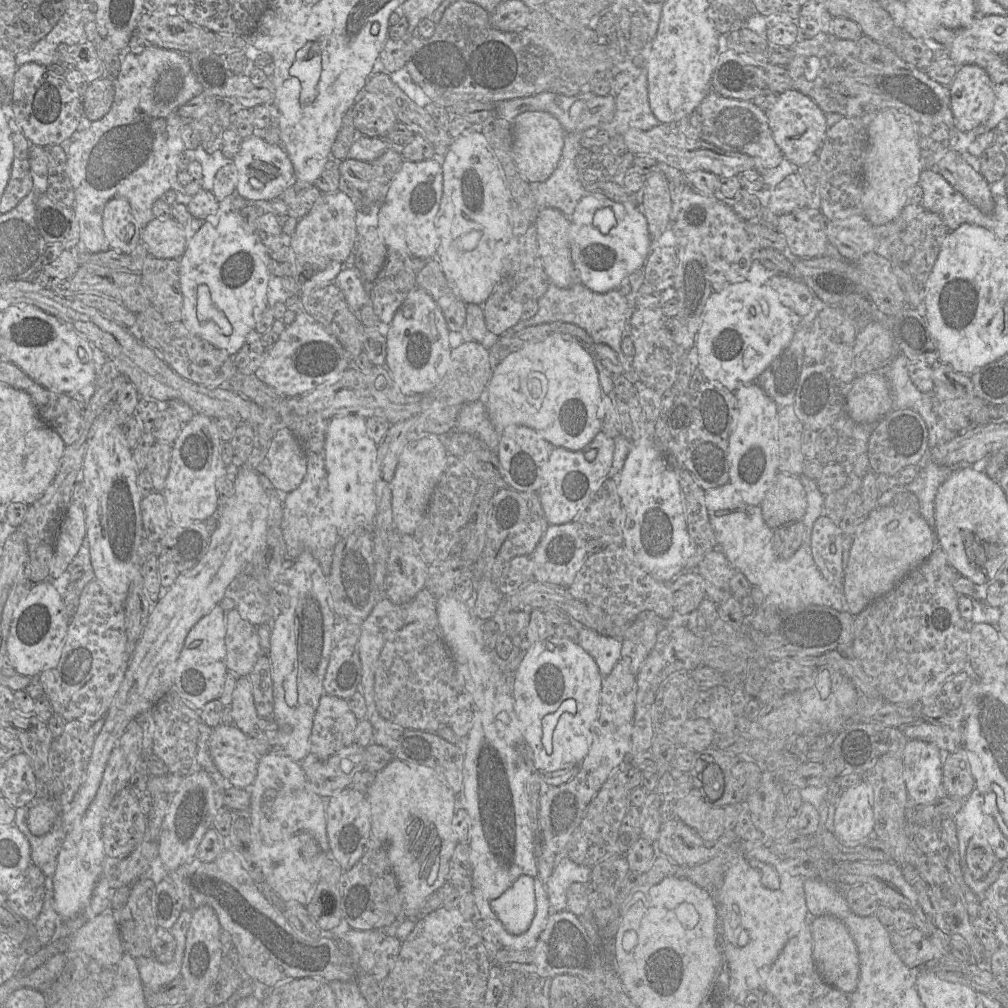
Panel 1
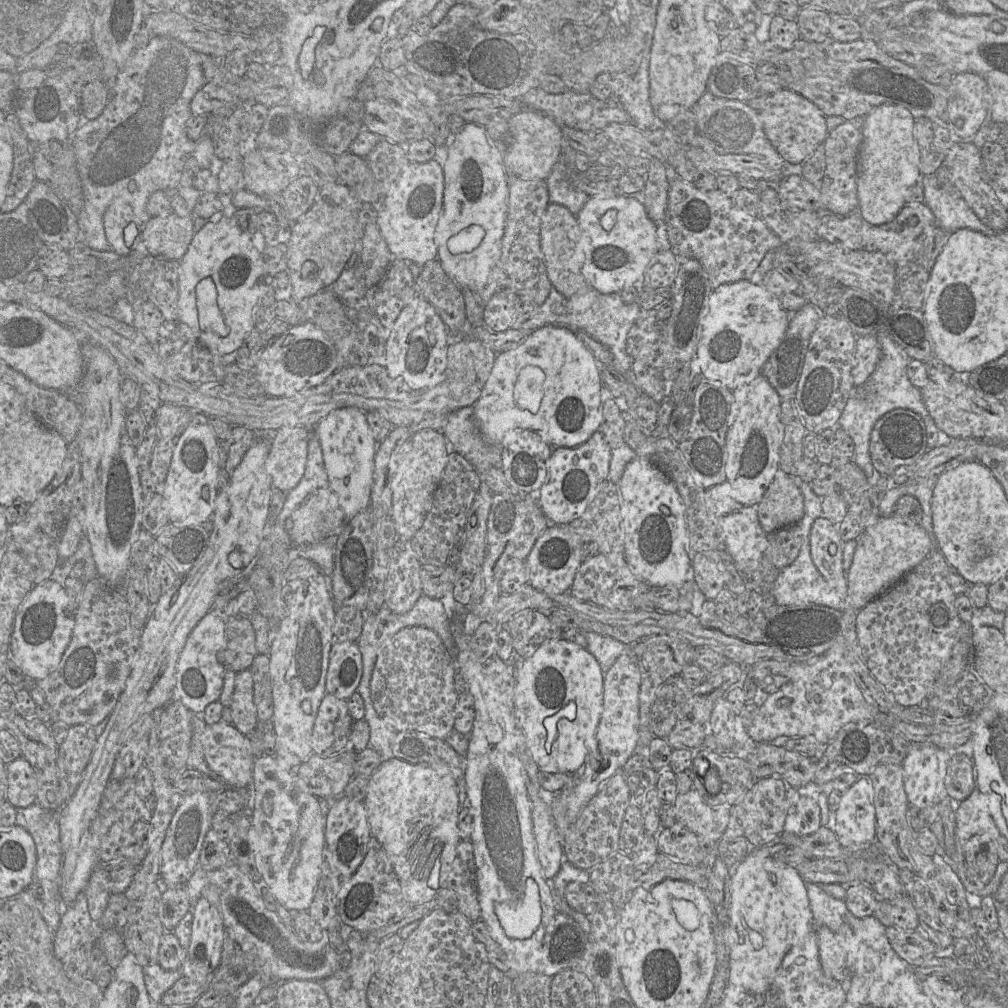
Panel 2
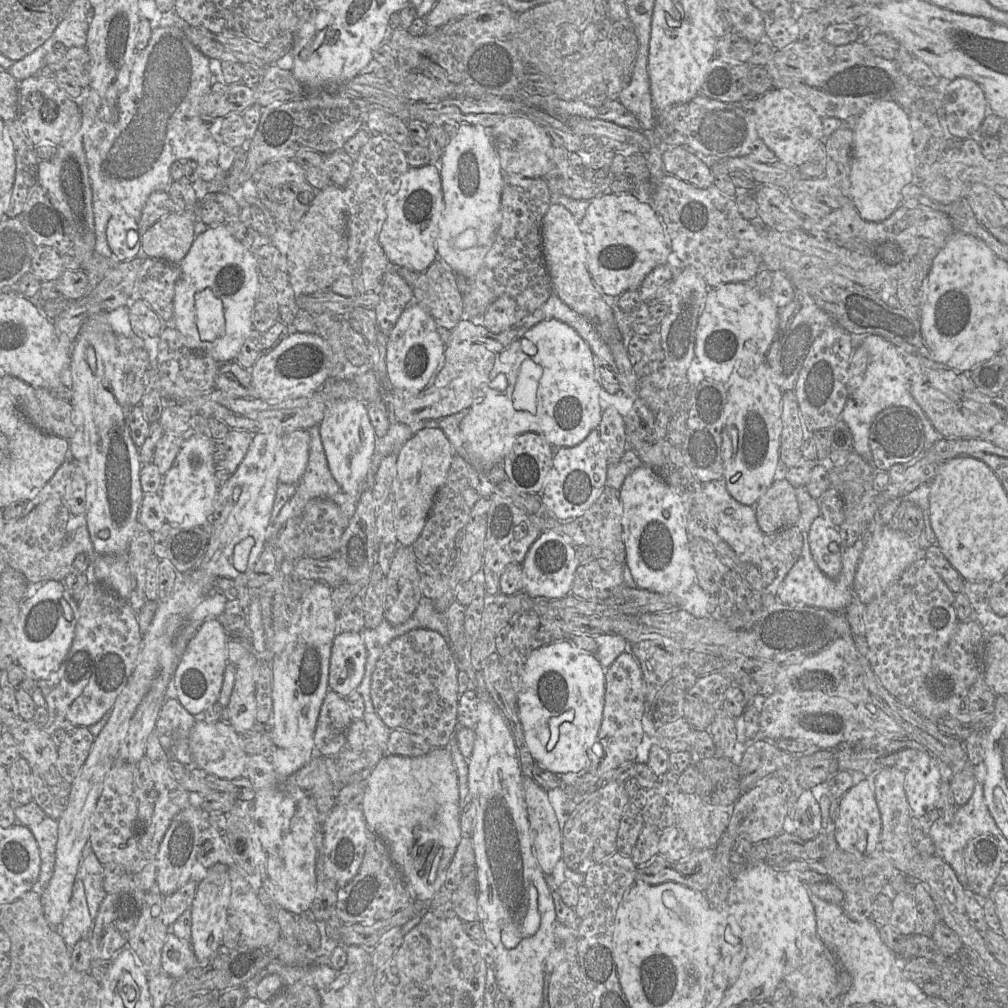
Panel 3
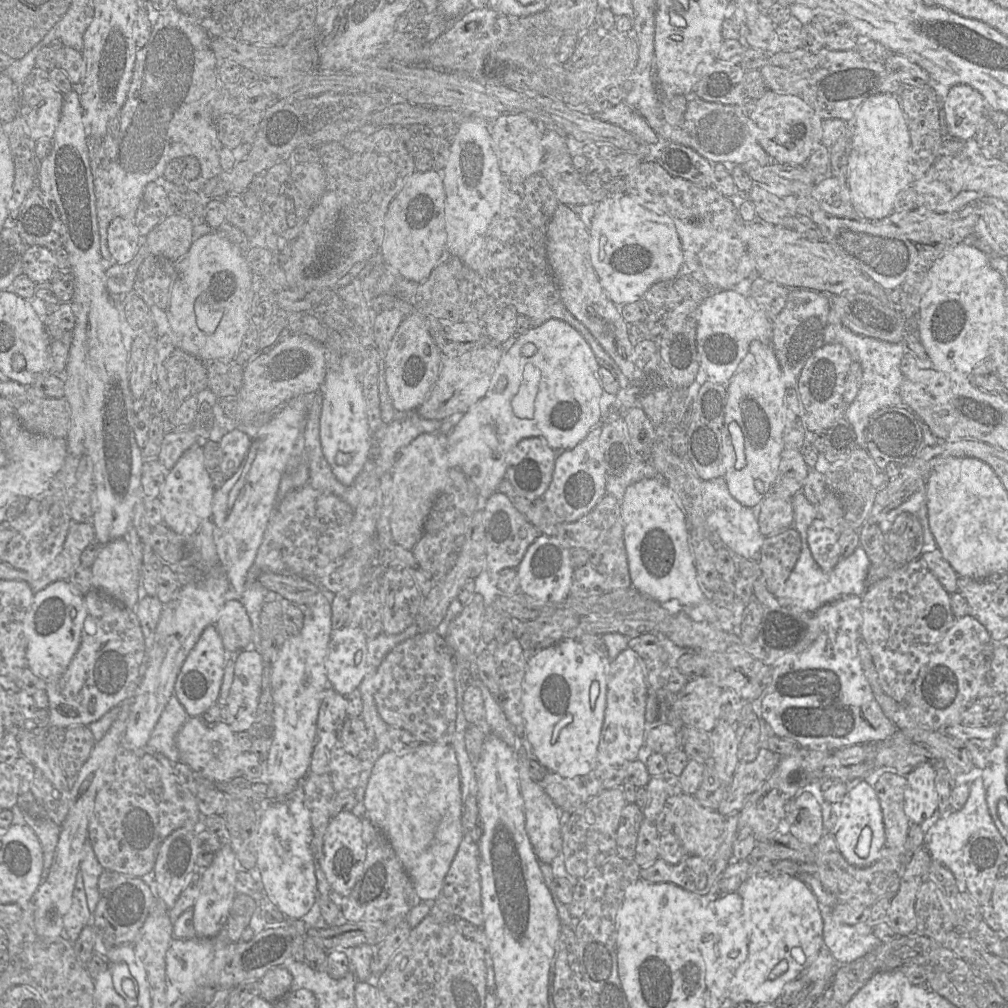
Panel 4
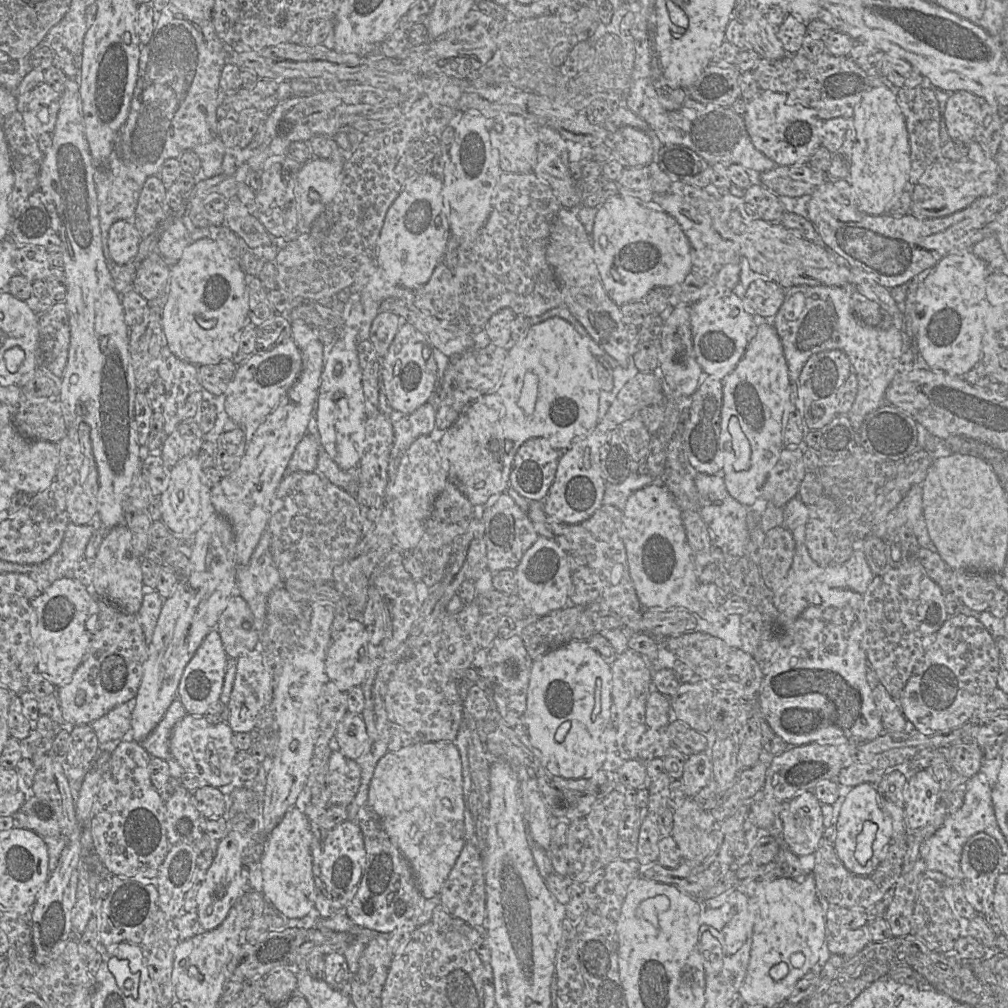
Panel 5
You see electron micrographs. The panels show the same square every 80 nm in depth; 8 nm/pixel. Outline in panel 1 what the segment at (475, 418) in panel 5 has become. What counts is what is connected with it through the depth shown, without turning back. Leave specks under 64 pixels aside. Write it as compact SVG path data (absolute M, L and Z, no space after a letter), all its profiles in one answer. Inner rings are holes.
M550 335L542 341L528 344L505 355L494 367L485 388L488 415L501 432L509 425L523 425L534 429L552 447L577 451L585 448L601 431L598 411L603 392L593 355L576 341L569 341L560 335ZM531 372L541 372L548 380L546 396L539 409L532 406L525 397L525 379Z

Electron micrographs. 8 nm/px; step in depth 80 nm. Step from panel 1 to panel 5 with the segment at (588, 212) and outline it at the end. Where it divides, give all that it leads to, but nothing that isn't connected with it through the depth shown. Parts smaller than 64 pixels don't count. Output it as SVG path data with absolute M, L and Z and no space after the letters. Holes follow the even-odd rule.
M636 197L607 198L597 210L591 242L601 283L619 307L643 301L654 287L681 283L692 270L691 246L676 219L646 207L646 202Z

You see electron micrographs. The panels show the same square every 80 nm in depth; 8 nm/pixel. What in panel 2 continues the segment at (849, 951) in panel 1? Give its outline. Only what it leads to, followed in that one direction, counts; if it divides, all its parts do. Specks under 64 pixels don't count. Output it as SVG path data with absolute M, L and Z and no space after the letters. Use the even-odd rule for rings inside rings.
M826 926L815 927L815 933L823 972L841 984L848 985L851 980L851 971L836 937Z

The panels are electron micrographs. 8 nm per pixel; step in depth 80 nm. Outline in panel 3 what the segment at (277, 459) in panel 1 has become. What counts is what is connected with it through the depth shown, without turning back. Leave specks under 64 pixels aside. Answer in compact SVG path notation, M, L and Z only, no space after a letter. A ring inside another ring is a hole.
M296 429L281 435L283 465L279 473L279 482L297 484L307 467L310 448L308 429Z

